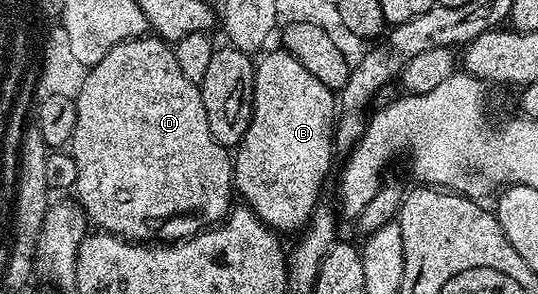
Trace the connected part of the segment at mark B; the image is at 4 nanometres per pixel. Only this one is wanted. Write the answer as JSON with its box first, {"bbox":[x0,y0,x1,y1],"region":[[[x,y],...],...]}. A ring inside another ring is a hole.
{"bbox":[234,50,338,233],"region":[[[283,50],[277,52],[265,51],[263,55],[255,61],[256,73],[254,74],[254,102],[252,103],[252,117],[250,118],[250,126],[246,130],[246,134],[241,138],[238,147],[234,152],[234,188],[237,193],[244,195],[243,200],[261,222],[268,225],[269,228],[277,233],[292,232],[303,229],[308,221],[312,219],[312,213],[316,211],[321,203],[320,191],[324,188],[324,175],[332,168],[332,156],[334,157],[334,125],[338,115],[338,100],[334,95],[333,89],[322,86],[322,82],[318,82],[318,78],[314,78],[314,74],[310,74],[310,70],[306,70],[306,66],[302,66],[302,62],[298,62],[298,58],[294,58],[294,54]]]}

